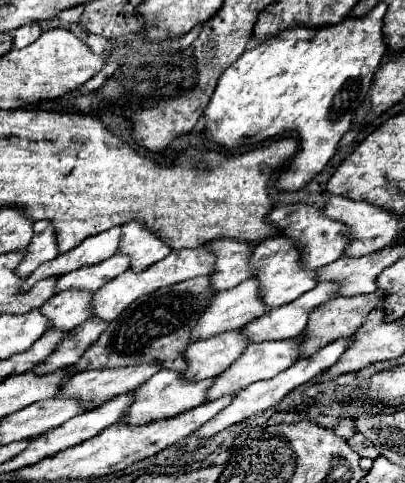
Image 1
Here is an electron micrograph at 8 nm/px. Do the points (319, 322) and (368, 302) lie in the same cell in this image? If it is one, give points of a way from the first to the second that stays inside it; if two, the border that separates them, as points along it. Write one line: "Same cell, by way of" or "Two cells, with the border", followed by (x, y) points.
Same cell, by way of (334, 308)

